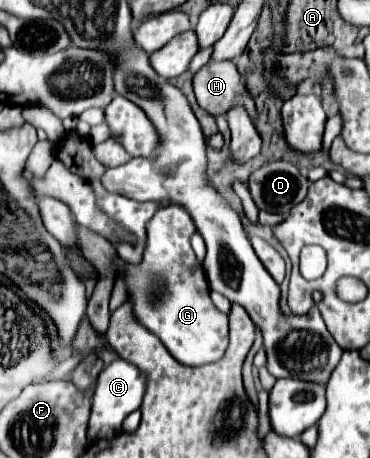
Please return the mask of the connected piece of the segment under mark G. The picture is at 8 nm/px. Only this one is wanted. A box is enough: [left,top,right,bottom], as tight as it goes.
[116,206,228,366]

